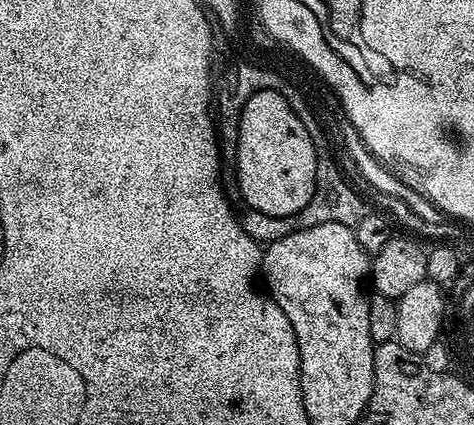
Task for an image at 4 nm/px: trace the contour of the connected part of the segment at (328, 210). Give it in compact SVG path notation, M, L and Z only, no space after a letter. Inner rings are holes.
M310 129L308 132L314 142L317 156L314 194L301 212L289 217L269 216L268 213L257 212L250 208L244 209L245 212L243 214L241 212L239 216L242 230L257 243L270 244L292 235L293 232L304 231L305 228L316 227L317 224L323 223L339 223L354 228L357 222L369 213L369 206L366 206L360 196L345 182L334 160L327 153L326 135L324 133L315 135Z

